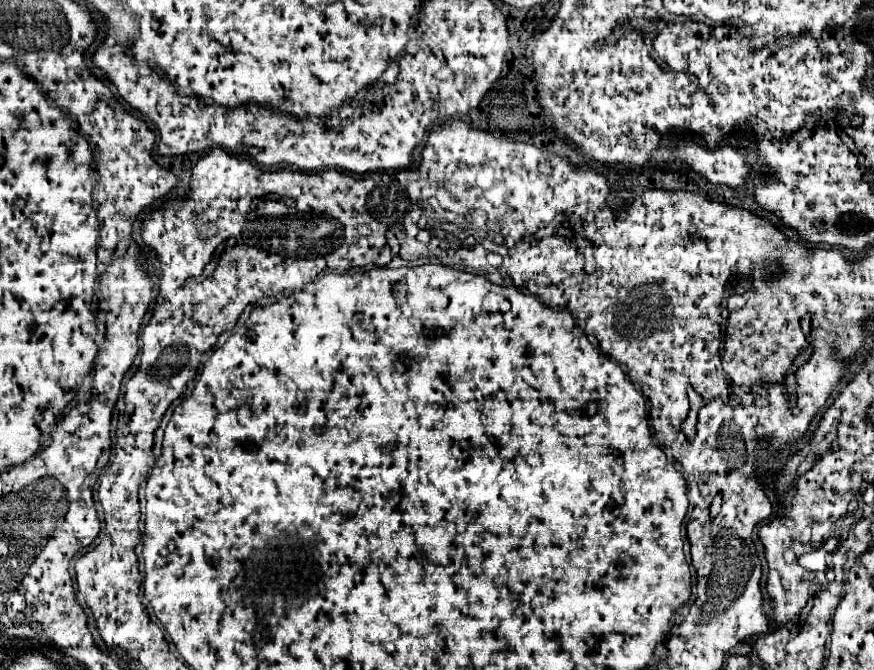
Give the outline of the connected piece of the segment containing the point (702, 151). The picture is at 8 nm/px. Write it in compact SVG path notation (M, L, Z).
M680 142L678 152L688 166L692 166L698 174L702 174L714 184L738 188L746 182L746 174L750 172L750 166L744 162L744 156L730 146L706 150L704 146L692 142Z

